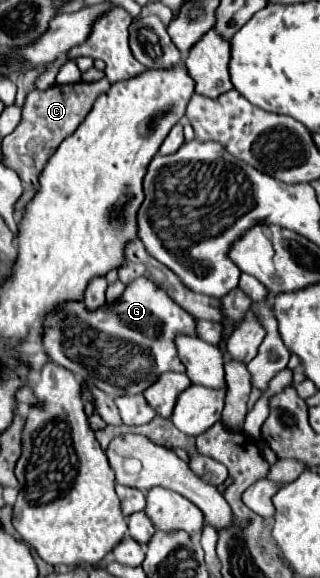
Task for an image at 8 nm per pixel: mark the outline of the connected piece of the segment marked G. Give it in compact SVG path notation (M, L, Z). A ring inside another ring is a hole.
M138 278L126 286L116 302L106 302L102 308L96 308L96 312L86 310L82 300L58 304L56 310L44 318L42 344L52 362L68 368L74 376L108 396L118 398L124 394L142 394L164 372L184 372L174 344L180 334L198 336L194 316L180 308L152 280Z

